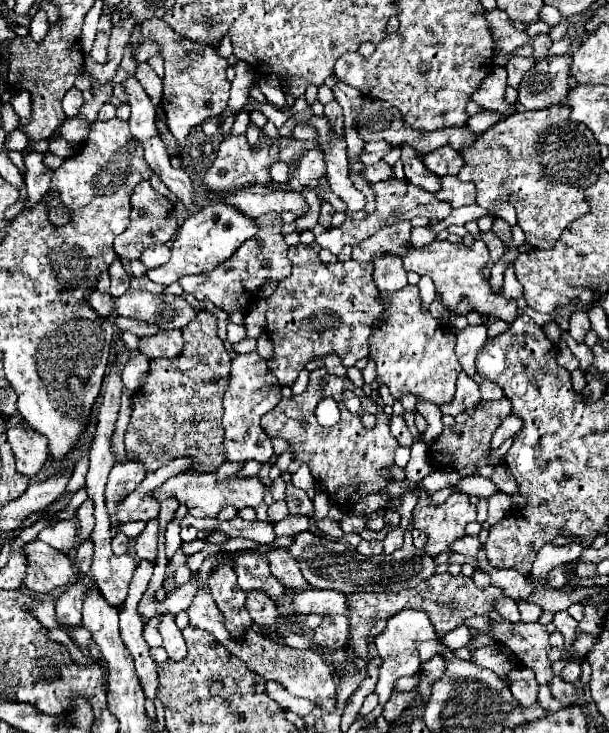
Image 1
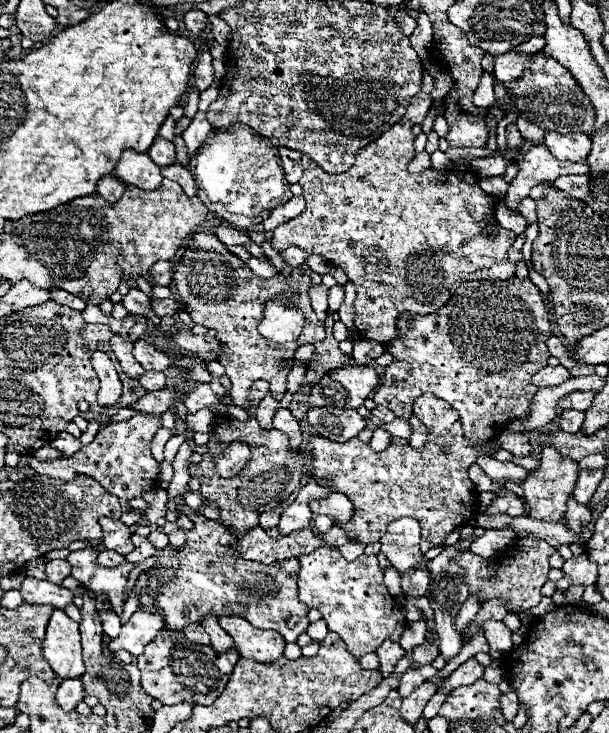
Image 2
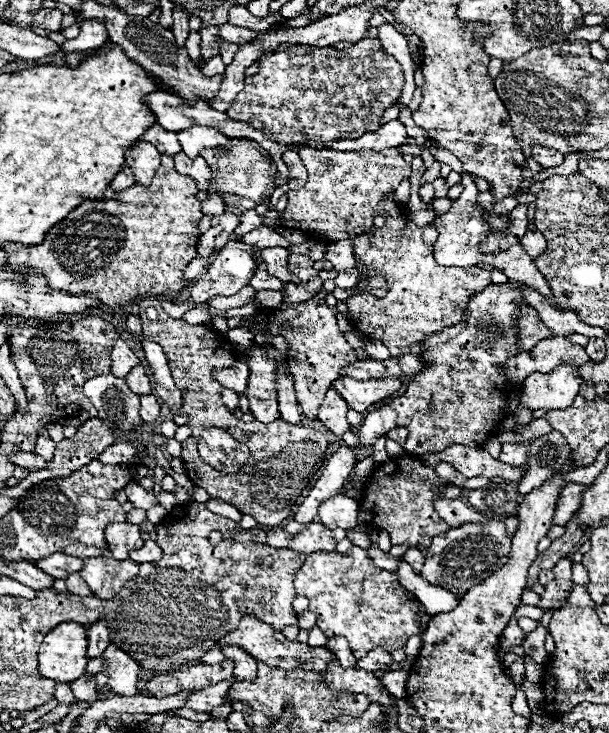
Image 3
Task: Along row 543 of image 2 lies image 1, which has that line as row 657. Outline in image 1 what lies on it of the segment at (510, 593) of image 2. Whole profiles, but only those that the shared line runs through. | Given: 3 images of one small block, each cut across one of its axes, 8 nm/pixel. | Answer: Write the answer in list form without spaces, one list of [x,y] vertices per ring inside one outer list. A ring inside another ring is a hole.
[[[492,622],[492,628],[486,632],[506,644],[506,648],[516,654],[516,658],[532,668],[536,681],[540,685],[549,684],[553,678],[552,664],[548,662],[550,642],[548,632],[542,624],[524,624],[524,622]]]

